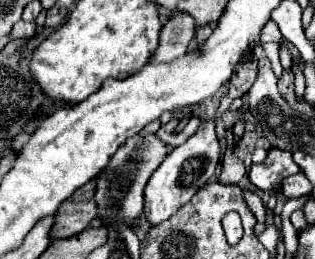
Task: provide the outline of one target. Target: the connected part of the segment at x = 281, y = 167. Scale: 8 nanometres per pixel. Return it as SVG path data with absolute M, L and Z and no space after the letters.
M271 148L267 160L263 164L253 164L253 168L249 170L249 182L263 192L275 192L281 190L283 178L297 172L299 166L293 162L291 152Z

